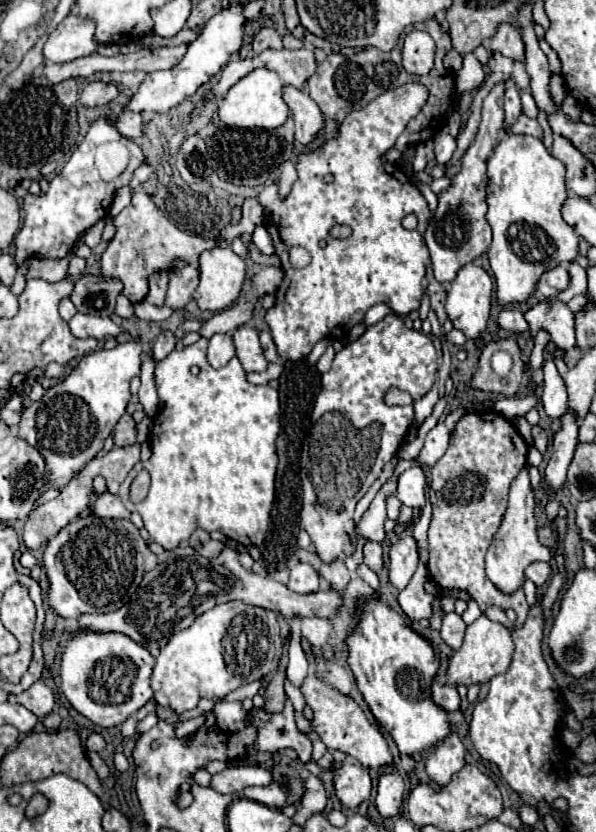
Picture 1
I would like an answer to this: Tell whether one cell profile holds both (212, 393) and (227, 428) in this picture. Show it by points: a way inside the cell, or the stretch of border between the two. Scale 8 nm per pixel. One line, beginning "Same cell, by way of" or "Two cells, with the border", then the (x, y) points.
Same cell, by way of (209, 404), (219, 411), (224, 425)

